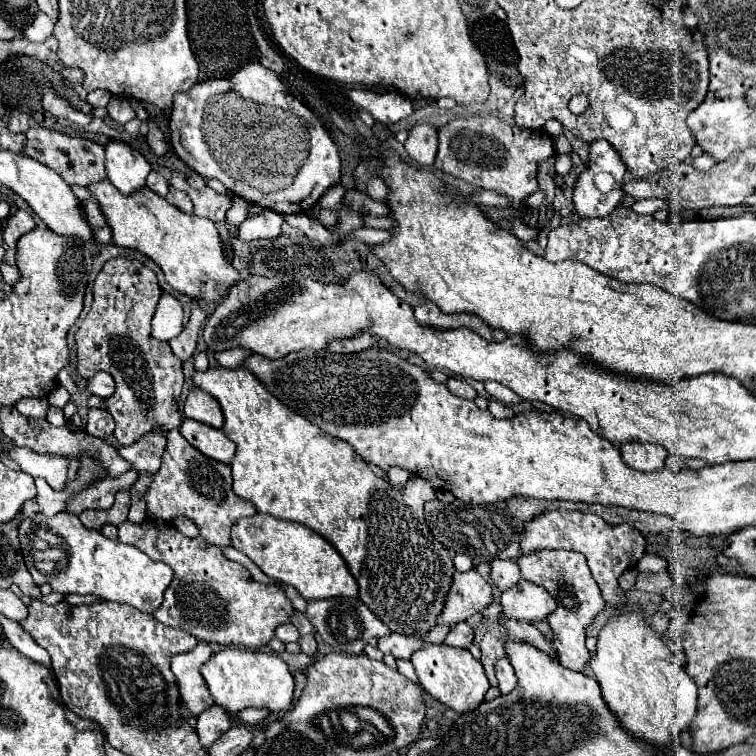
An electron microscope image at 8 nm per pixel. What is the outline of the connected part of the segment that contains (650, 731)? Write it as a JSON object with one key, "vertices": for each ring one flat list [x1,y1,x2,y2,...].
{"vertices":[[640,607,614,615,606,623,606,627,602,627,602,631,598,633,596,655,590,659,590,667,602,687,604,701,608,703,610,711,616,713,622,727,632,735,636,733,636,737,642,737,648,743,672,745,674,737,680,731,686,731,692,717,696,715,696,683,686,675,684,667,672,655,668,645,644,619,644,611]]}

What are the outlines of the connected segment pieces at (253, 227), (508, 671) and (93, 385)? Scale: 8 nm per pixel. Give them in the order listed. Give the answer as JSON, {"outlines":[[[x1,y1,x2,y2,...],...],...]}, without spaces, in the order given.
{"outlines":[[[264,209,258,217,246,219,240,229,236,239,238,241,254,241,254,239,274,239,280,235,280,227,284,223,284,217,280,213,274,213,270,209]],[[506,657,496,661,496,677,498,677,498,687,500,687,500,691,504,695,510,693,518,683,518,679,514,675,514,669,512,669,512,665,510,665,510,661]],[[100,371,100,373,96,373,94,377,88,379,88,391,92,395,98,395,98,397,106,399,114,393,114,379,108,373]]]}

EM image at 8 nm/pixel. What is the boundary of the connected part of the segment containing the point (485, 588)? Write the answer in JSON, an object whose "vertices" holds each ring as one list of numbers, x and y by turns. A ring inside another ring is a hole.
{"vertices":[[476,569,468,573,454,573,452,587,446,595,444,609,436,619,436,625,456,625,470,615,486,609,492,603,490,585,478,575]]}

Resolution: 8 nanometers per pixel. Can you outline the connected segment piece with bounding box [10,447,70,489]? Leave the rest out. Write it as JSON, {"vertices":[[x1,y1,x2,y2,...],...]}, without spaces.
{"vertices":[[28,447,10,449,10,457,20,465,24,473,46,479,52,489,64,489,70,465,70,461,64,461,64,457,56,457,52,453,36,453]]}

